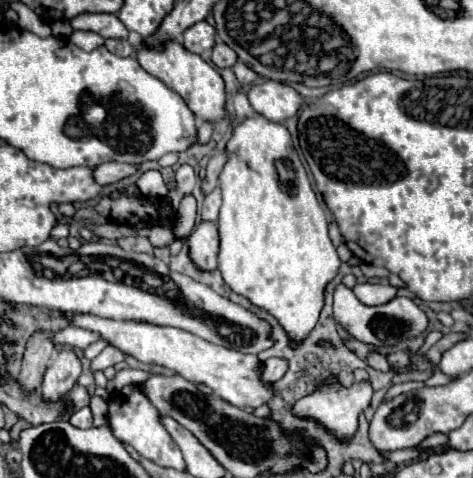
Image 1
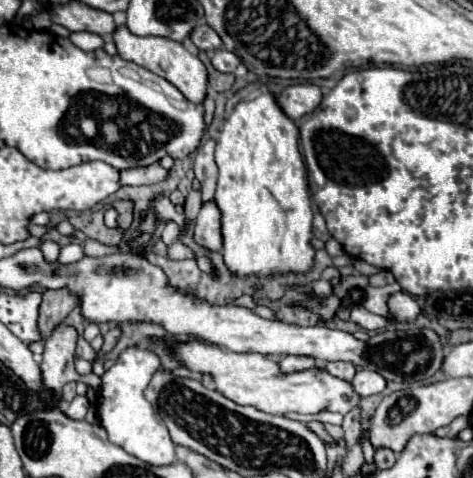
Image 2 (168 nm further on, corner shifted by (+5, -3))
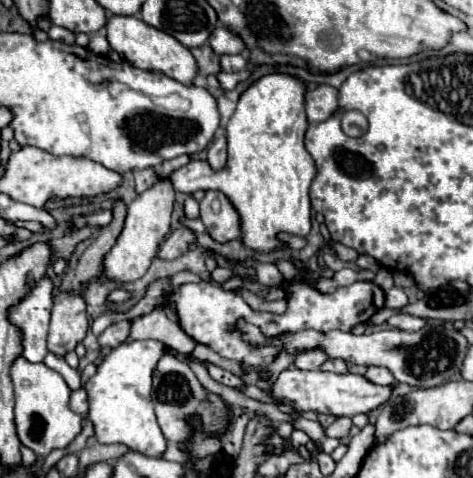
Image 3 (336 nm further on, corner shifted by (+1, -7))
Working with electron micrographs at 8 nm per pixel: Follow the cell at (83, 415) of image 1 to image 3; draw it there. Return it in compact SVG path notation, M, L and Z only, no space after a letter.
M83 387L71 393L69 407L71 407L71 411L75 411L75 413L79 413L79 415L85 415L85 413L87 413L87 393L85 393Z

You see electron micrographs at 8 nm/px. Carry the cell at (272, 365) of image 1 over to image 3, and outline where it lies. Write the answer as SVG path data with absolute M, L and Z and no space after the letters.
M311 349L311 351L297 355L295 367L297 369L319 369L321 363L325 363L325 361L327 361L327 355L323 349Z

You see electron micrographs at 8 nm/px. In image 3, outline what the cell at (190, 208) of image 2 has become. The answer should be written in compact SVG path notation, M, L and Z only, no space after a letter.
M181 227L181 229L173 231L173 233L165 239L165 243L161 243L161 247L159 247L159 251L157 251L157 257L167 259L167 261L177 259L177 257L181 257L181 255L189 249L189 245L191 245L193 241L195 241L195 233L193 233L191 229L187 229L187 227Z

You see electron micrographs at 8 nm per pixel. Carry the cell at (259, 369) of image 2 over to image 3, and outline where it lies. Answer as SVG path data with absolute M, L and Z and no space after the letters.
M287 369L279 375L273 385L273 393L279 399L293 403L297 411L317 411L335 417L353 417L359 413L369 413L381 407L393 393L393 385L377 385L365 379L359 373L325 373L325 371L301 371L301 369Z

